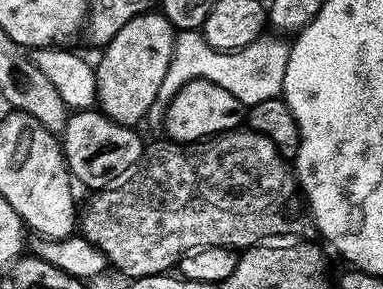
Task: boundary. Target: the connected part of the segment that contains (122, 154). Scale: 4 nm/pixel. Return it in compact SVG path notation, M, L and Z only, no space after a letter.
M100 109L74 110L67 125L59 133L65 164L78 184L90 187L90 192L103 191L130 174L133 166L142 162L147 143L137 136L138 132L127 125L111 121Z

